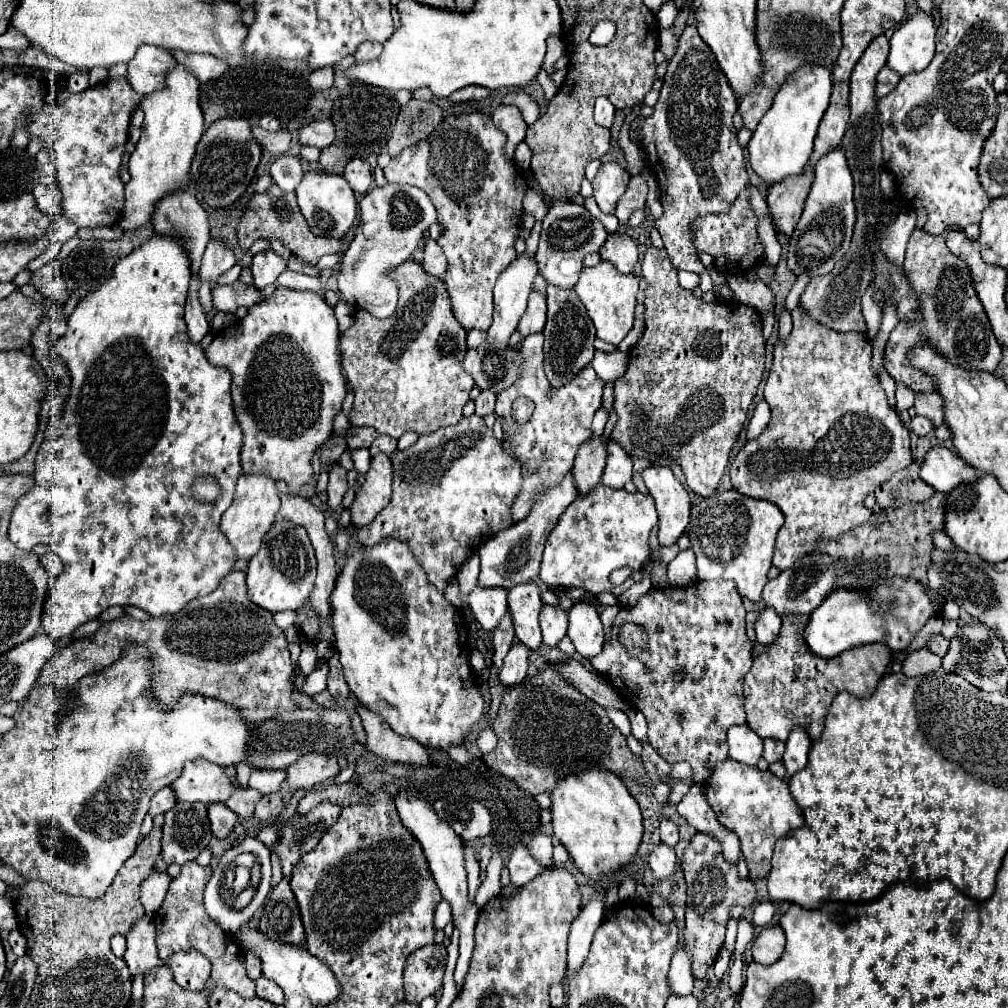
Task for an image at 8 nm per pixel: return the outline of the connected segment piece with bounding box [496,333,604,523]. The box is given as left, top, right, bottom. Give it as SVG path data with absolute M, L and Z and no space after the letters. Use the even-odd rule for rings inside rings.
M542 333L528 335L522 341L522 345L518 347L520 377L510 387L506 387L496 399L496 415L500 415L504 431L502 447L508 455L514 455L522 465L522 491L518 493L510 511L514 523L526 517L532 505L532 497L536 497L536 489L542 491L544 485L556 485L556 481L560 481L560 477L564 477L564 473L572 469L578 447L588 439L588 435L592 435L592 417L602 403L604 381L596 377L592 367L582 369L568 385L560 389L550 387L542 369L542 341ZM520 395L532 399L536 405L534 415L524 425L518 425L510 415L510 407Z

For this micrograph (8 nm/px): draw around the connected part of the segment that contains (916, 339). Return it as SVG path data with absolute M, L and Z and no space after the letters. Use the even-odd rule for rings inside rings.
M914 229L906 247L904 275L912 293L918 297L920 307L912 323L898 325L886 345L886 371L896 383L910 387L914 393L928 393L936 389L936 381L916 369L908 357L916 345L928 345L950 363L964 367L968 371L996 373L1002 359L1002 345L996 341L986 311L976 295L972 275L966 261L952 255L944 243L944 233L930 237L922 229Z

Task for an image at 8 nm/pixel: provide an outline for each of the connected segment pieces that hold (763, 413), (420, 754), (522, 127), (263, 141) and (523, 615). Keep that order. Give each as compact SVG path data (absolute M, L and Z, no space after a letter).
M760 401L752 413L752 419L750 419L750 425L748 425L748 439L754 439L758 437L766 425L770 421L770 405L766 401Z
M358 705L358 713L362 717L364 729L366 729L366 749L372 751L374 755L390 761L390 763L400 763L400 765L430 765L430 755L428 751L412 739L400 737L388 729L388 725L376 717L376 713L364 709Z
M500 105L494 115L494 125L498 129L502 129L502 133L506 133L508 137L508 143L506 143L506 155L512 157L514 155L514 149L520 141L524 141L524 135L526 135L526 123L520 115L520 111L514 107L514 105Z
M252 127L252 135L260 147L272 151L274 155L282 155L288 151L288 145L290 145L290 133L288 131L286 133L284 131L270 133L270 131L264 131L260 127Z
M536 583L532 585L516 585L508 593L508 607L512 611L516 637L520 643L524 643L528 649L536 651L542 645L542 633L540 633L540 611L544 607L540 599L540 589Z

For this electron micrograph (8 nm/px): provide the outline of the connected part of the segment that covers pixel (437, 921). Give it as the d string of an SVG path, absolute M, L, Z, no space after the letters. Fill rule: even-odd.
M442 899L436 907L436 913L434 913L434 931L442 931L446 927L446 923L452 919L450 915L450 905Z

